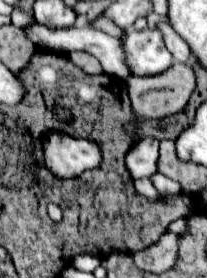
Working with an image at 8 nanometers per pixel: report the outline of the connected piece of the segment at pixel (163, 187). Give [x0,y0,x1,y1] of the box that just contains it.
[152,172,182,196]

